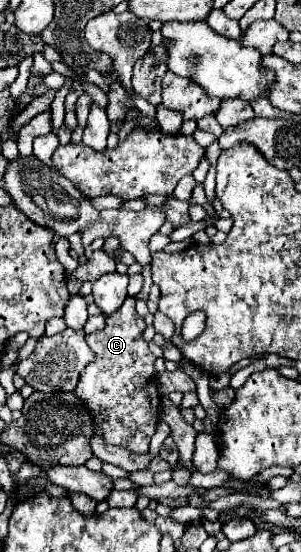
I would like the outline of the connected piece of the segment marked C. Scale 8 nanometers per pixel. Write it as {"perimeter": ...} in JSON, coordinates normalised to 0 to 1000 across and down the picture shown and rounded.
{"perimeter":[[[419,540],[412,551],[379,565],[352,572],[352,591],[326,601],[306,601],[286,609],[292,627],[312,634],[319,649],[272,670],[266,688],[252,696],[252,714],[299,736],[299,746],[312,746],[312,768],[339,793],[365,804],[412,808],[432,819],[485,822],[498,815],[498,797],[518,783],[525,768],[525,739],[532,739],[532,714],[512,688],[512,645],[492,634],[492,620],[472,612],[472,601],[485,594],[478,580],[452,569],[452,540]]]}

